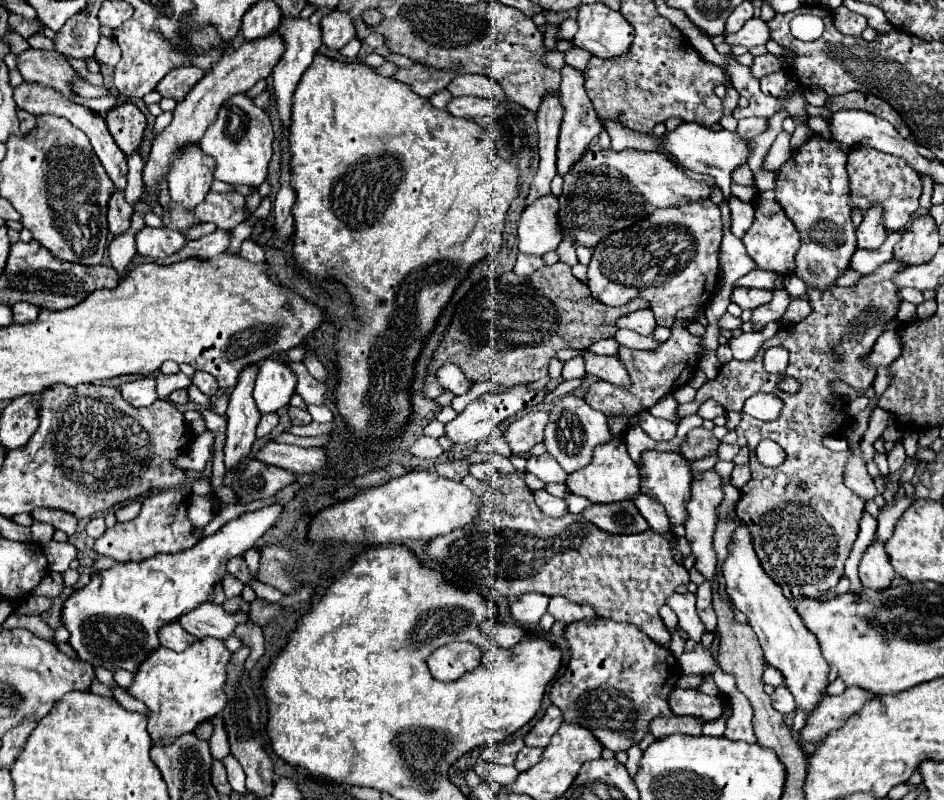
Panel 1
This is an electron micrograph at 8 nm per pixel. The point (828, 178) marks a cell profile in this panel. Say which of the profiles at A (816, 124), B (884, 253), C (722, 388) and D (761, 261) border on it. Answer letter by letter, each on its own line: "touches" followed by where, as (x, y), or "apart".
A: touches (824, 138)
B: touches (851, 257)
C: touches (822, 290)
D: touches (793, 225)

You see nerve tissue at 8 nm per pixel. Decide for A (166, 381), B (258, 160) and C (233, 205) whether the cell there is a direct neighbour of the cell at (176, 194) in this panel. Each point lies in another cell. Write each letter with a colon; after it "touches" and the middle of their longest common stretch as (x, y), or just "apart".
A: apart
B: touches (209, 157)
C: touches (201, 202)

